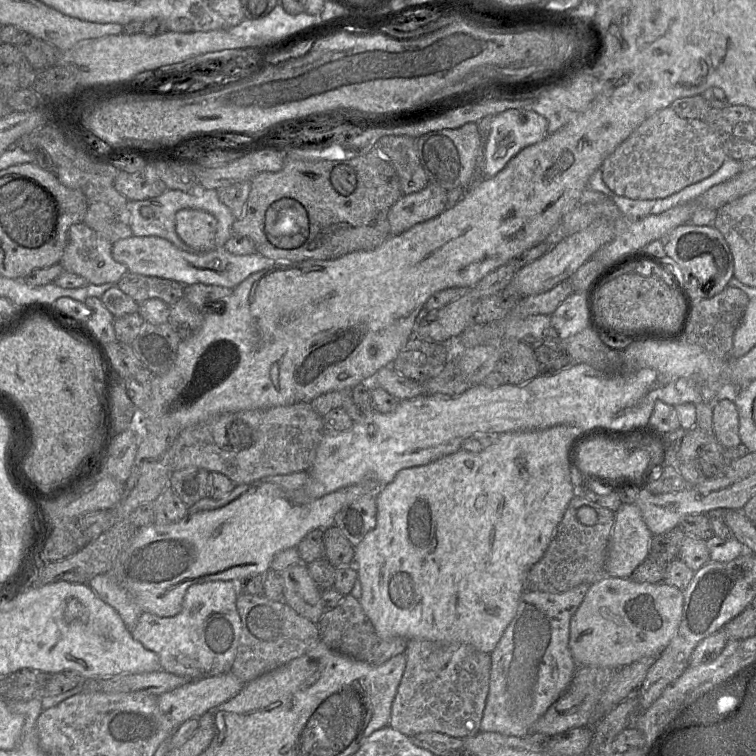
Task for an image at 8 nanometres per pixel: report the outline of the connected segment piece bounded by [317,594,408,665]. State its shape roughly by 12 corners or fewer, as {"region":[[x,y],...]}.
{"region":[[358,599],[325,610],[319,638],[371,665],[405,652],[403,637],[380,638]]}

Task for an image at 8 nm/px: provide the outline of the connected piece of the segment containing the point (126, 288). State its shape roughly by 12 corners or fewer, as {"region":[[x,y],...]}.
{"region":[[127,273],[115,285],[137,304],[158,298],[173,305],[184,285]]}

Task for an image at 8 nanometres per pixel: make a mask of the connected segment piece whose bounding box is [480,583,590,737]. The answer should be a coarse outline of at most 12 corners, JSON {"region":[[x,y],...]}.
{"region":[[589,586],[525,591],[490,653],[480,732],[528,736],[576,670]]}

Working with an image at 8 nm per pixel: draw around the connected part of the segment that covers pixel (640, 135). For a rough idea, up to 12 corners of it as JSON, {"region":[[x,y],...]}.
{"region":[[668,107],[604,160],[619,196],[666,198],[716,172],[725,138]]}

